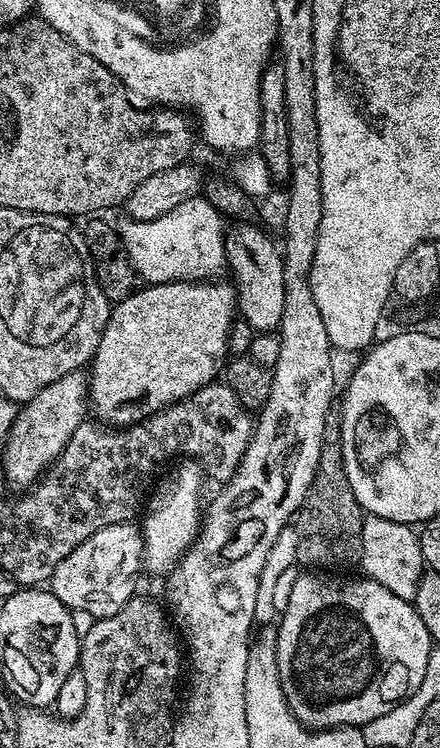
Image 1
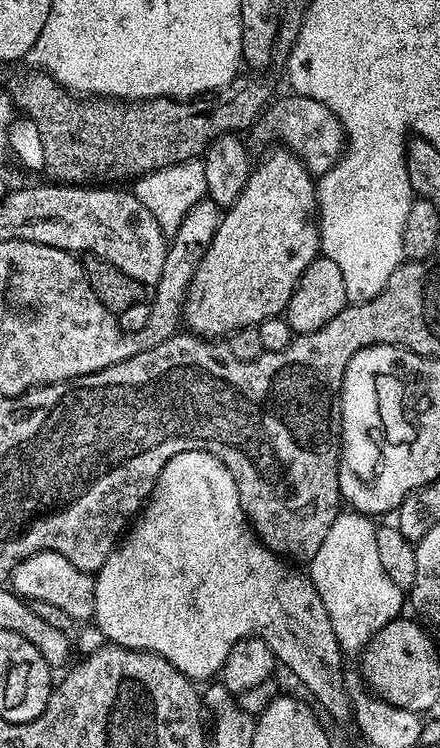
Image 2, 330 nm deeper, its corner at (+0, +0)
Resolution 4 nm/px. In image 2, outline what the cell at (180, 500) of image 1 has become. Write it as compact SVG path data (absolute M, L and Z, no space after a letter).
M179 452L178 454L174 454L174 458L170 458L170 462L166 462L166 466L161 470L160 476L156 479L156 485L152 488L152 495L148 497L142 511L135 517L134 523L127 529L126 535L117 543L116 549L108 555L106 558L106 562L100 567L100 571L95 573L94 579L96 585L94 586L94 610L92 611L94 617L94 624L97 628L100 628L102 634L104 635L105 641L121 644L124 648L137 648L139 652L157 652L158 655L166 658L170 661L182 674L186 674L188 679L193 682L201 682L200 680L207 681L209 678L207 676L212 676L221 671L223 669L224 663L226 662L226 658L230 654L230 650L234 647L239 640L244 640L248 636L259 636L260 639L265 640L266 643L270 646L274 655L276 655L277 661L281 665L284 664L289 668L290 671L293 672L294 675L297 676L298 679L301 680L302 683L305 684L306 687L309 688L310 691L316 695L316 700L321 704L322 707L325 708L326 711L329 712L330 715L333 716L336 720L344 720L349 719L350 716L350 701L348 696L348 686L346 683L346 675L344 676L344 660L345 657L342 655L340 650L340 644L336 640L336 635L334 634L334 630L330 626L330 618L326 614L326 606L322 606L322 598L318 594L318 590L312 584L311 579L307 575L304 576L300 572L295 572L292 568L293 565L291 563L285 562L281 557L277 556L275 552L272 552L267 548L266 545L262 543L259 536L256 535L255 532L252 531L252 526L248 522L248 515L242 510L242 502L240 501L240 495L238 494L238 486L234 482L234 478L230 474L230 470L226 470L226 466L218 459L211 456L209 452Z

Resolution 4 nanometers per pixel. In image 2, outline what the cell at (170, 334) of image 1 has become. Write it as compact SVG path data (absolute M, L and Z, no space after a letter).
M283 146L277 147L277 149L277 152L270 153L261 164L257 163L253 167L252 173L248 175L248 181L242 190L242 194L232 203L232 207L227 209L220 217L218 230L214 234L214 238L210 242L210 246L198 266L198 270L194 272L194 278L188 287L188 302L184 306L183 319L186 321L186 328L189 333L205 338L227 338L240 328L259 326L266 318L281 315L287 309L290 298L294 294L294 290L298 286L298 282L302 278L306 266L310 266L310 262L314 262L320 252L320 221L316 206L316 184L314 183L314 177L305 168L299 156L295 156L293 152L289 152Z

